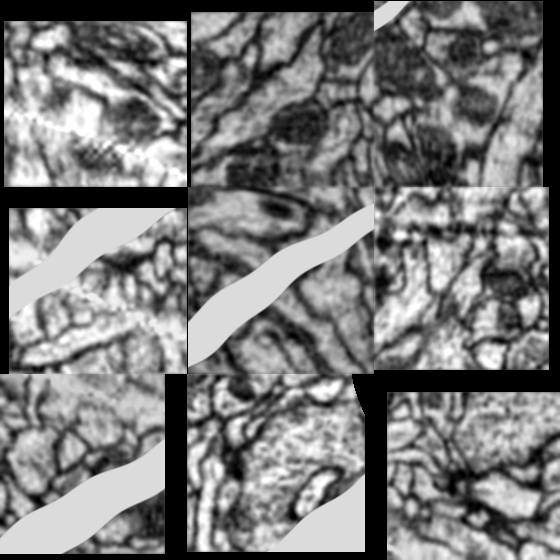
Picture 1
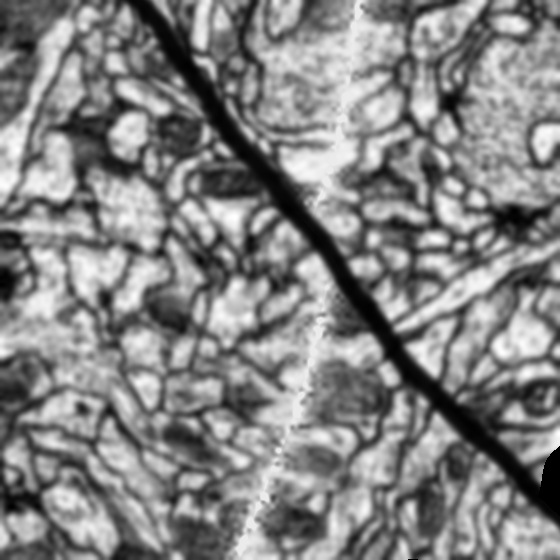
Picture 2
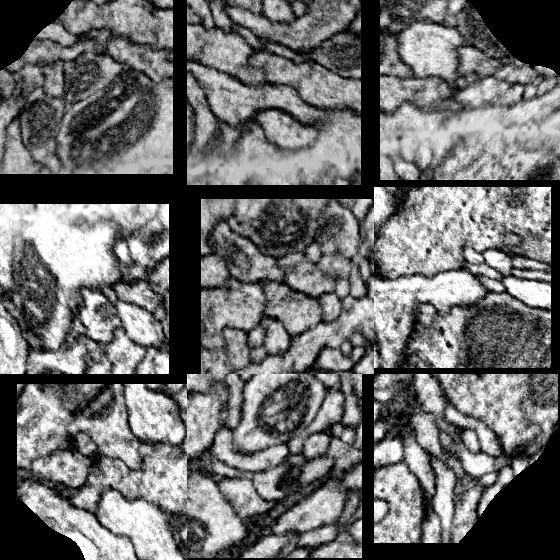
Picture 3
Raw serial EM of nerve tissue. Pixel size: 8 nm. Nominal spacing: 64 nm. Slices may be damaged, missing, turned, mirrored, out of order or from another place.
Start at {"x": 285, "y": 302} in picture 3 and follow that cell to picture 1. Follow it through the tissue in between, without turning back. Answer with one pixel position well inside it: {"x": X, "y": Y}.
{"x": 60, "y": 409}

